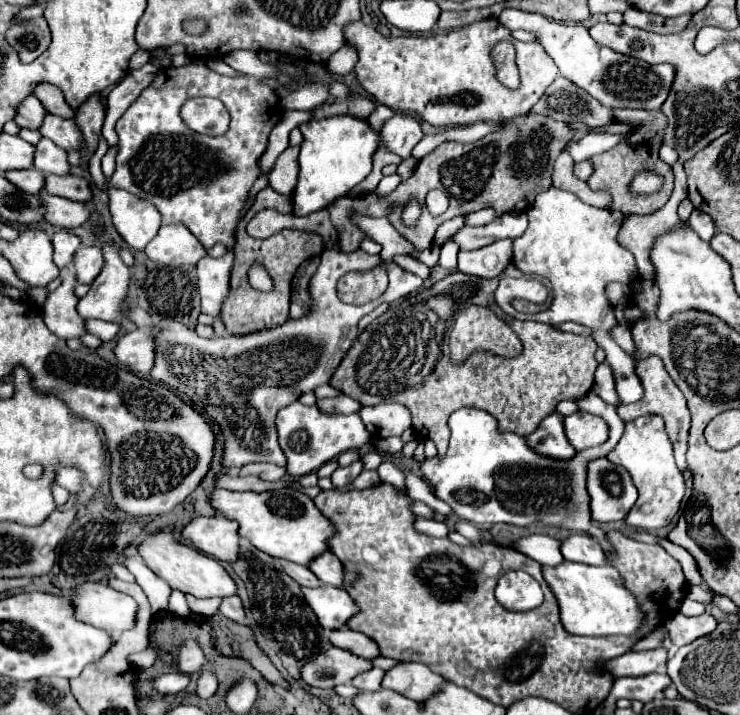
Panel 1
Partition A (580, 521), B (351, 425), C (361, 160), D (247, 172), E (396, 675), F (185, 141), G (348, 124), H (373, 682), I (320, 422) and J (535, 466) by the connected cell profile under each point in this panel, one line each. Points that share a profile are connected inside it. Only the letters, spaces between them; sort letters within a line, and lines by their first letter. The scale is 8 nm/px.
A J
B I
C G
D F
E
H

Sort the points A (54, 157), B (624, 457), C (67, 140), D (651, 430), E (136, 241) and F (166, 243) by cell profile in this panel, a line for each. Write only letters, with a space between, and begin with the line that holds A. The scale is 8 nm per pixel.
A
B D
C
E
F

